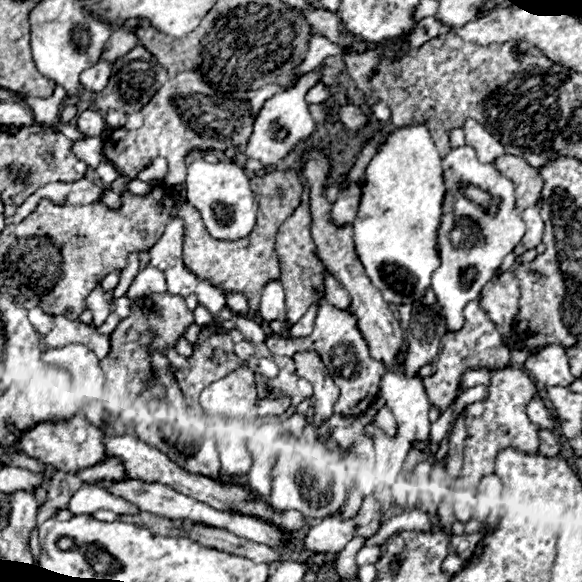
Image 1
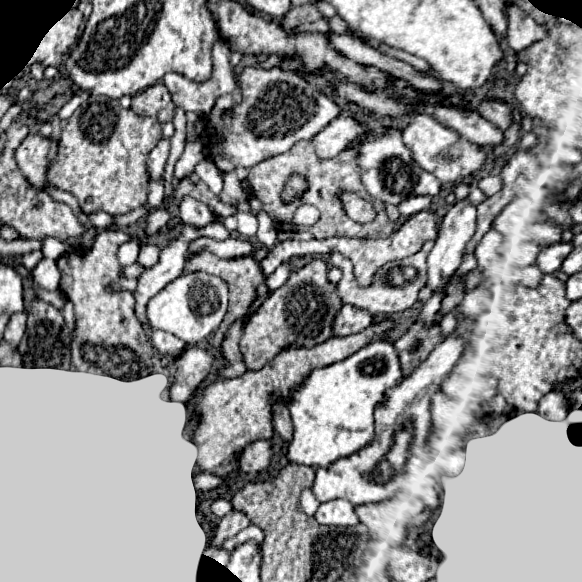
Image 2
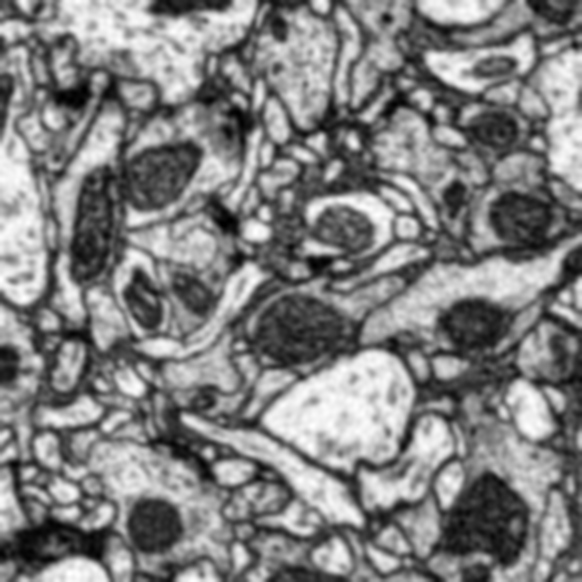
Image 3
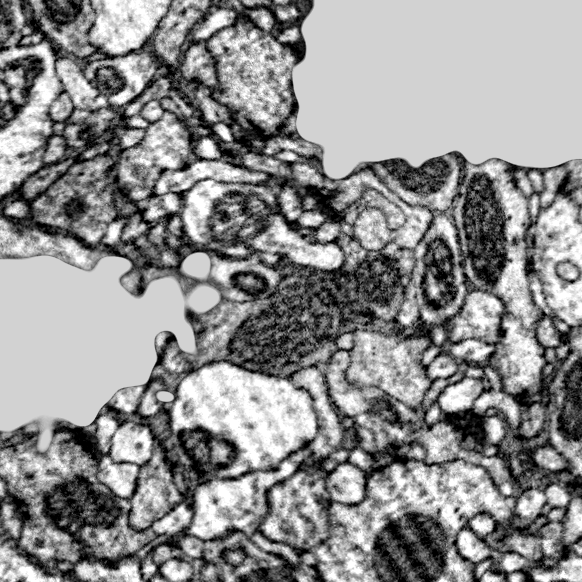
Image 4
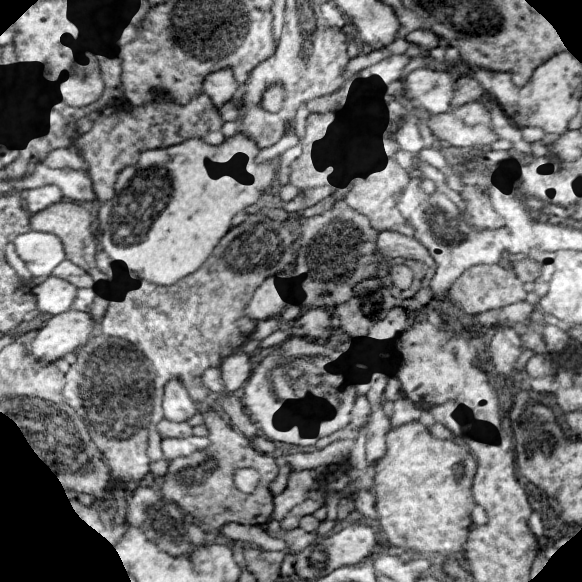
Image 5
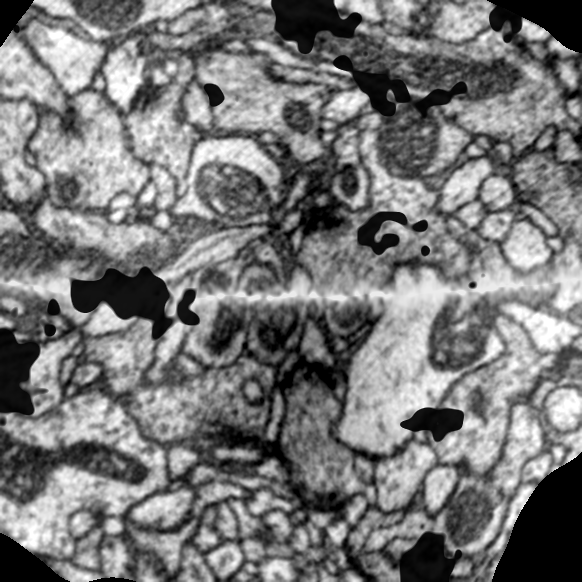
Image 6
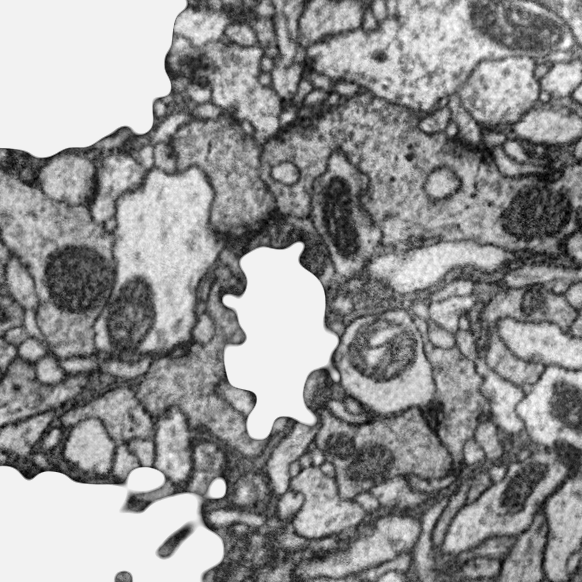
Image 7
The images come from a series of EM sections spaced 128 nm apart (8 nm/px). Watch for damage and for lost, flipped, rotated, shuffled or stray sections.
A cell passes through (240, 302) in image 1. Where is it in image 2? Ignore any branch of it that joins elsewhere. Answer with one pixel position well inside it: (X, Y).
(234, 248)

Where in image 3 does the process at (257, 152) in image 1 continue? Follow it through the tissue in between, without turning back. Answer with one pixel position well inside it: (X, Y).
(405, 254)

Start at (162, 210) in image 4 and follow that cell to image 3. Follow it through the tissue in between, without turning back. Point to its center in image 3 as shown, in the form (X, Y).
(402, 203)

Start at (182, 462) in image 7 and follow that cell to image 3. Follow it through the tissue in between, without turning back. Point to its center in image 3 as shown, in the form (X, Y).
(530, 411)

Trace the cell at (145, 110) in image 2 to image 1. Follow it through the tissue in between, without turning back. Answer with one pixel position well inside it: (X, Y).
(65, 331)

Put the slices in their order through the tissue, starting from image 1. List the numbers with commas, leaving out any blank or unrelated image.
1, 2, 3, 4, 5, 6, 7

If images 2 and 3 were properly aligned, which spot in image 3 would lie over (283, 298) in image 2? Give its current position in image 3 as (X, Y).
(301, 296)

